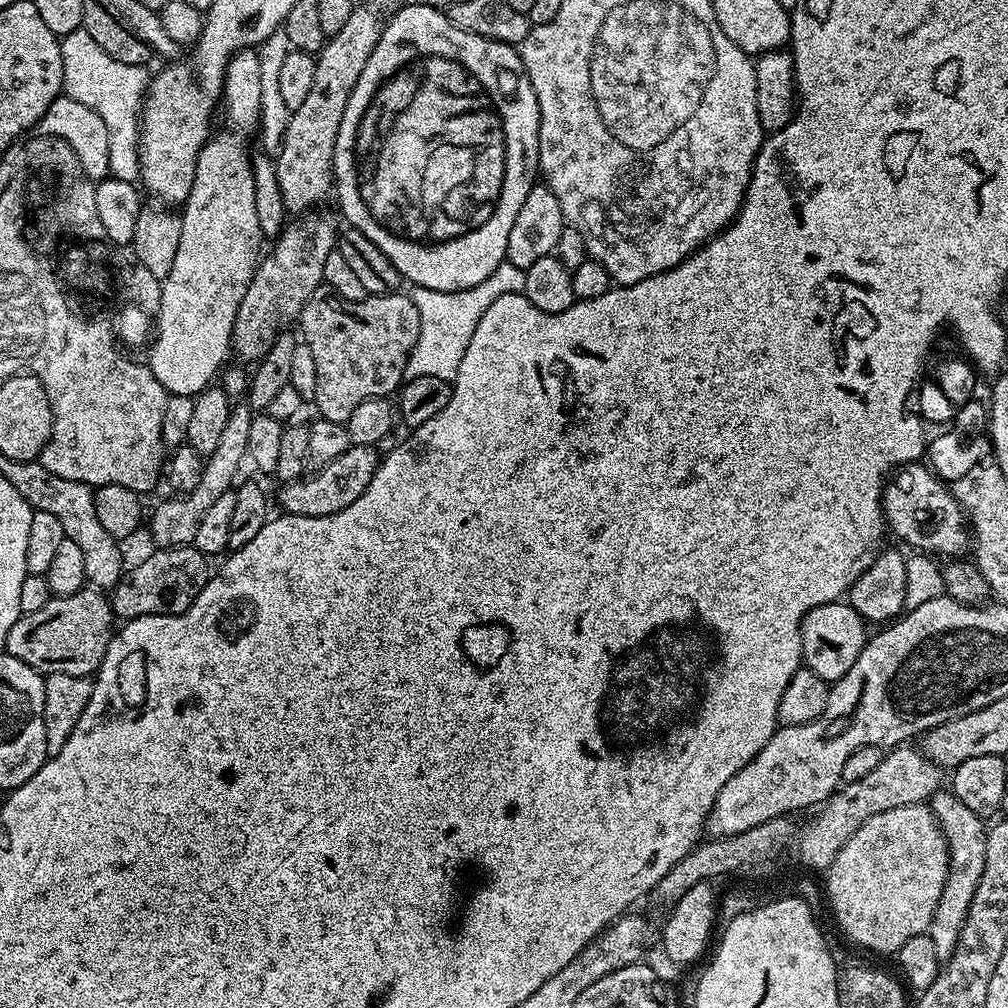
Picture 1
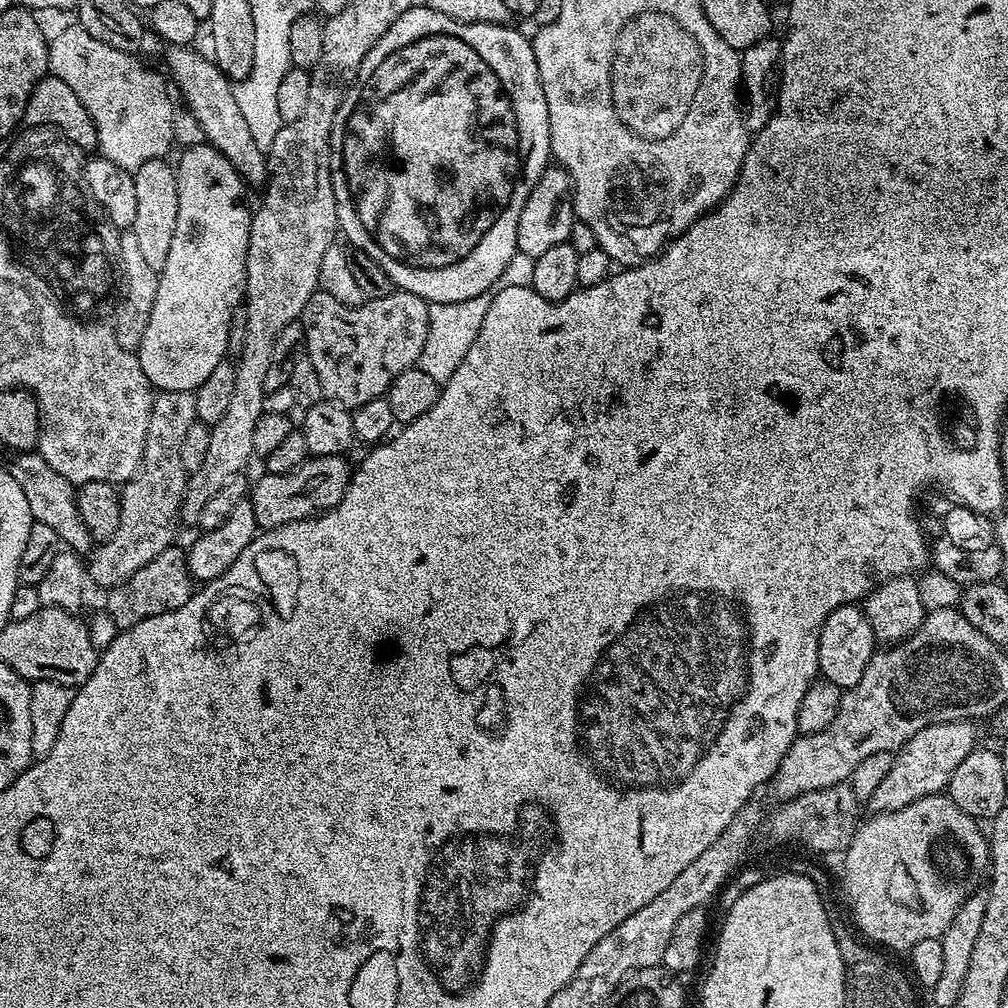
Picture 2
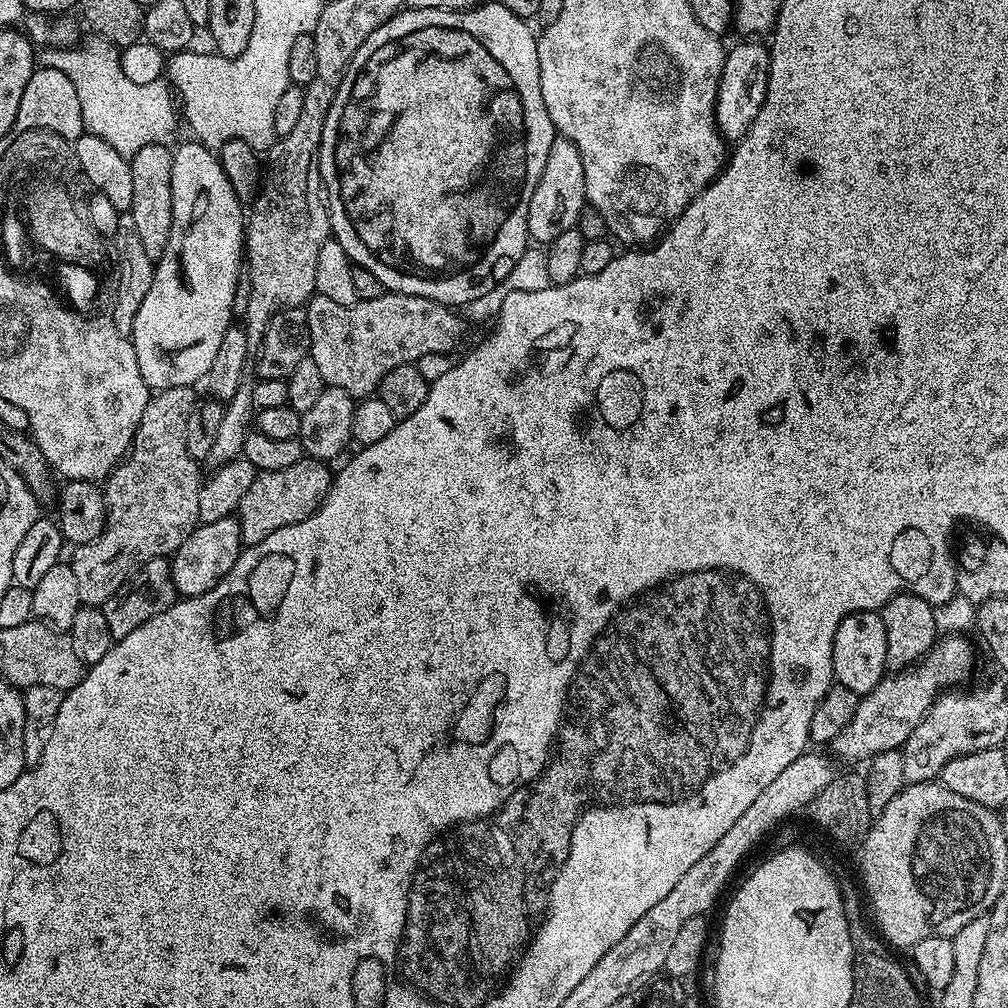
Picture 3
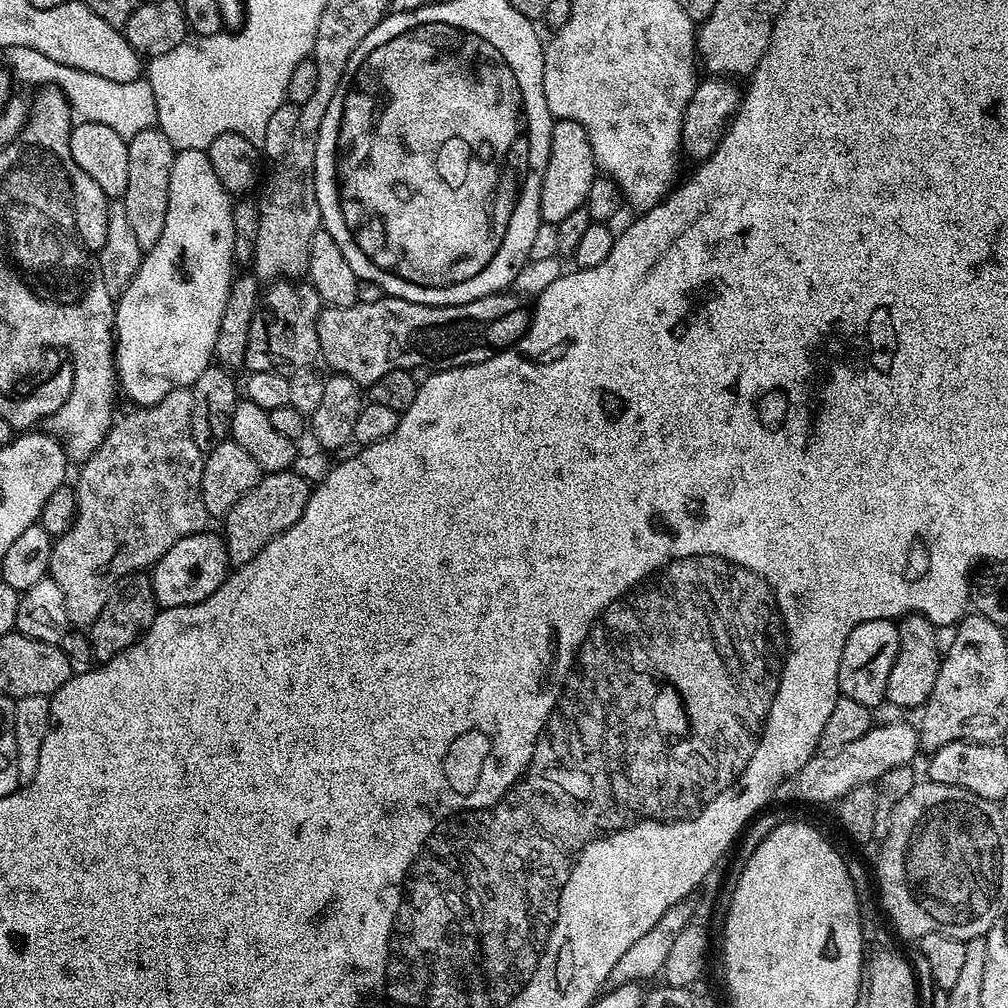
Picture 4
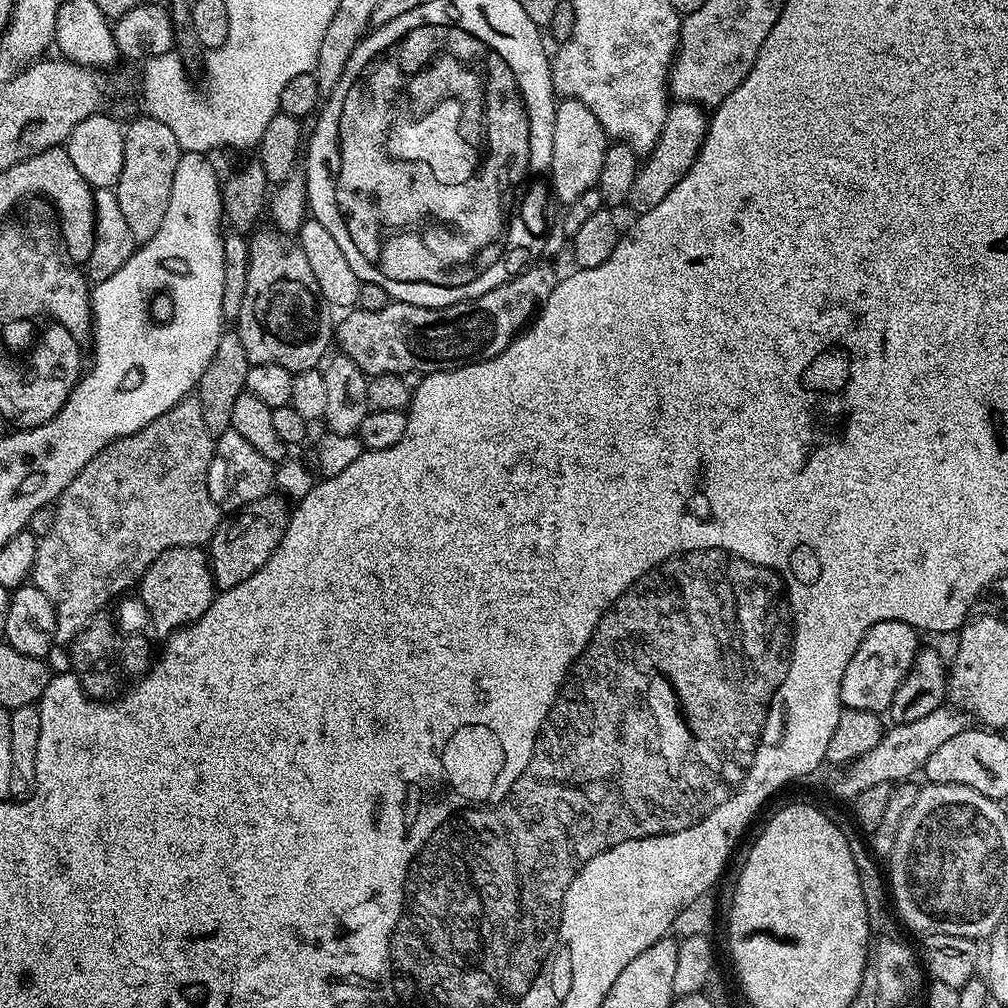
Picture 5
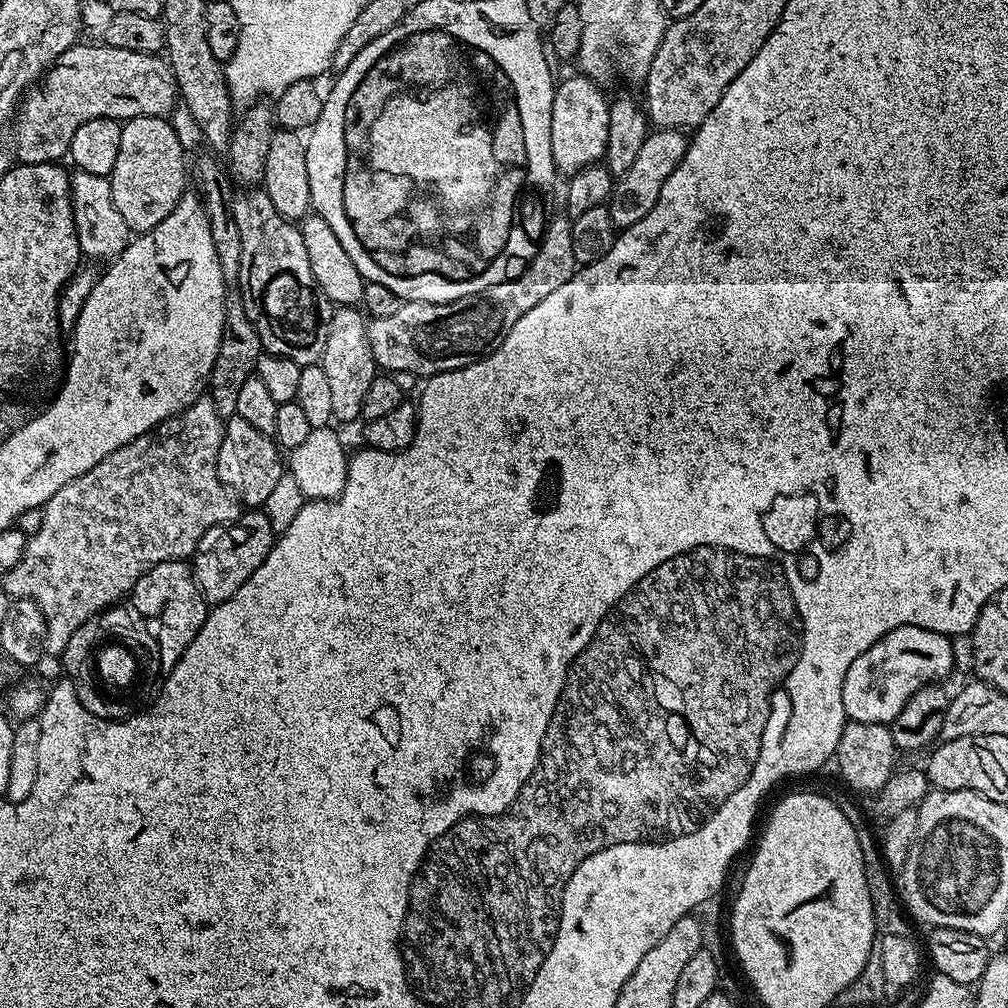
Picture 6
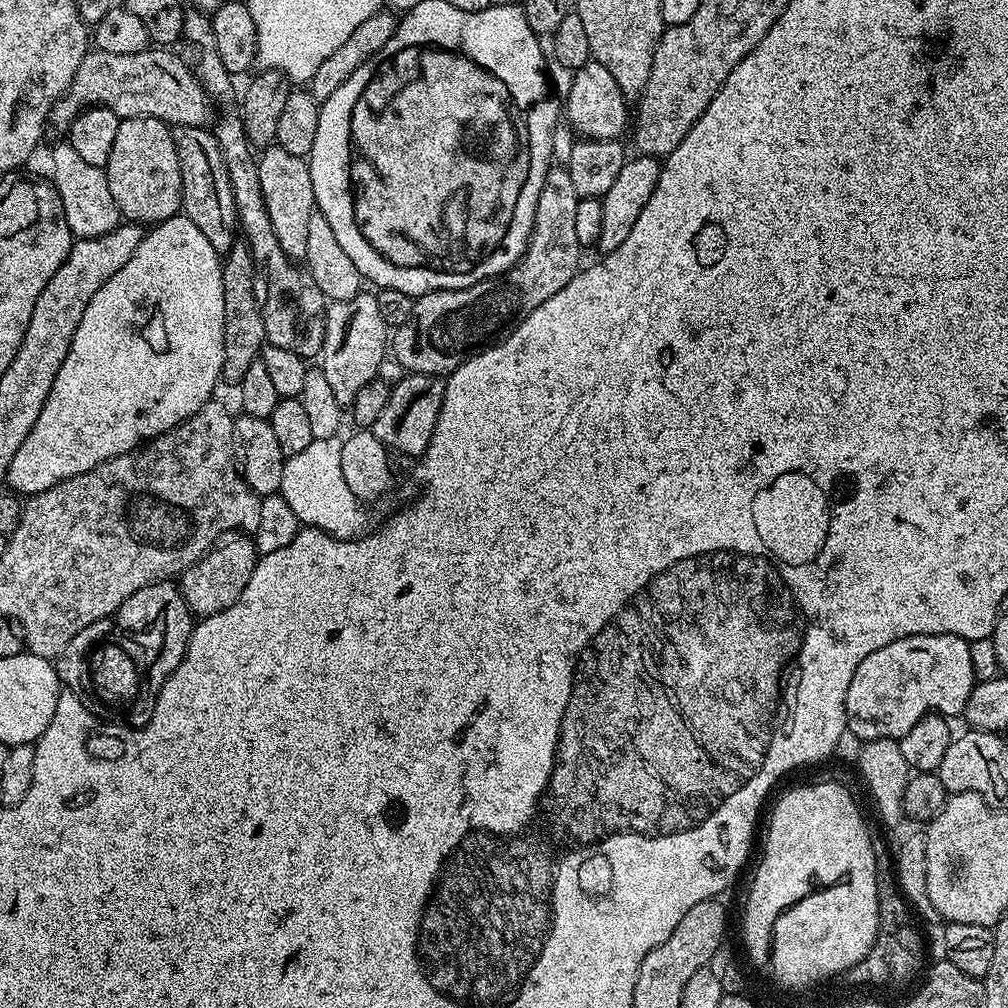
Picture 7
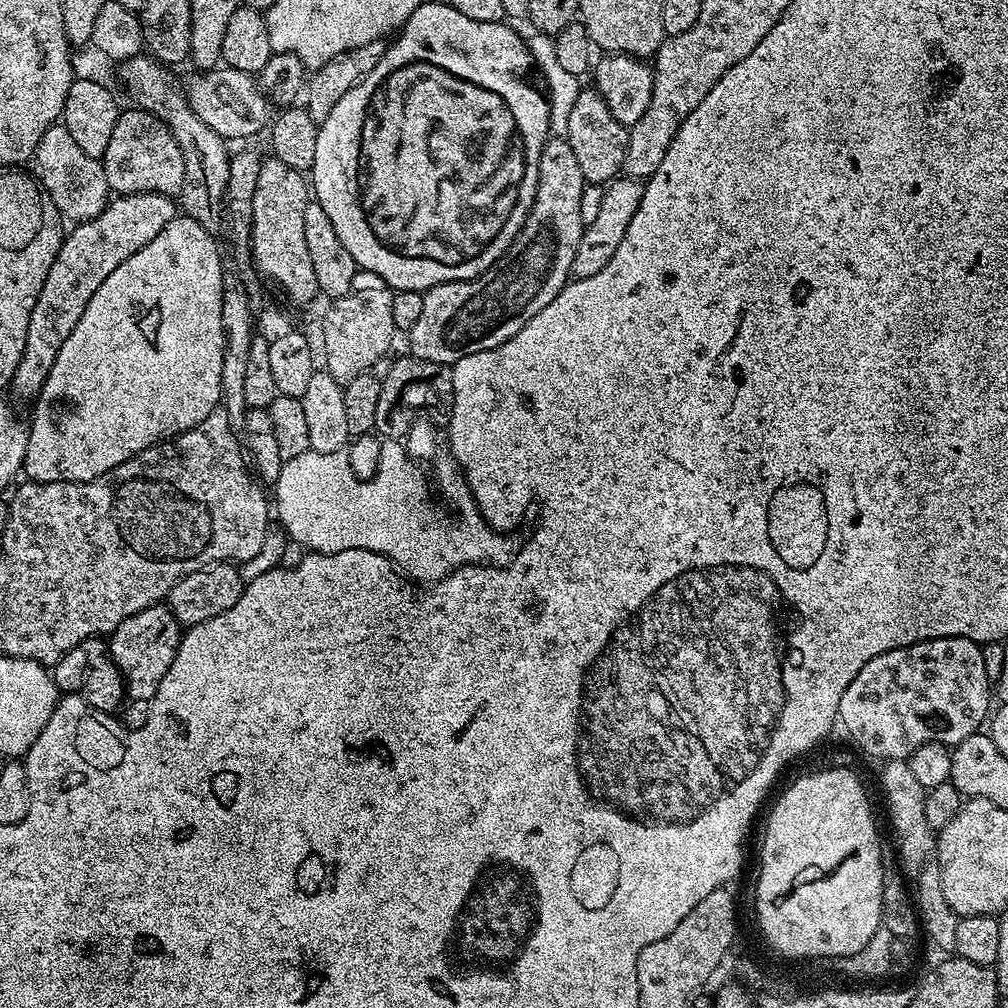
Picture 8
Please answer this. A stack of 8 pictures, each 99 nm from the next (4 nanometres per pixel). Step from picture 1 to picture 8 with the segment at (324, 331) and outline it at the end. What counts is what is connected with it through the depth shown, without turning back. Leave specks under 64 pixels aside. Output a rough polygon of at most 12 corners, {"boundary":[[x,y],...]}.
{"boundary":[[540,151],[536,196],[481,276],[424,293],[411,355],[500,348],[572,276],[578,157]]}

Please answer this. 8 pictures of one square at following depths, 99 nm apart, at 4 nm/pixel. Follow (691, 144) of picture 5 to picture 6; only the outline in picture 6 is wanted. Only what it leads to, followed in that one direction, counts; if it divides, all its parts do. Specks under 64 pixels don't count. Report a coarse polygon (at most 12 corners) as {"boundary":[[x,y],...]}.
{"boundary":[[678,128],[649,131],[607,201],[617,230],[650,214],[688,153]]}

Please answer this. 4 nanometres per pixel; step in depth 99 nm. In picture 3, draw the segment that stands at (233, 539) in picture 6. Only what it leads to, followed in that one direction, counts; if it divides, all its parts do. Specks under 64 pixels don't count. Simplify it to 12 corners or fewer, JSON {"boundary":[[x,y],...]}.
{"boundary":[[305,458],[259,473],[238,509],[244,544],[309,520],[334,472]]}

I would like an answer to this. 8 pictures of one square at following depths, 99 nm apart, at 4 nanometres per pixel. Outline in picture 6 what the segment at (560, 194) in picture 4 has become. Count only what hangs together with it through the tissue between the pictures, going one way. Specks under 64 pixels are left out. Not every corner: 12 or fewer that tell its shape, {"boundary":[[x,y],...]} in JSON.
{"boundary":[[583,74],[555,85],[550,146],[571,178],[601,163],[609,97]]}

